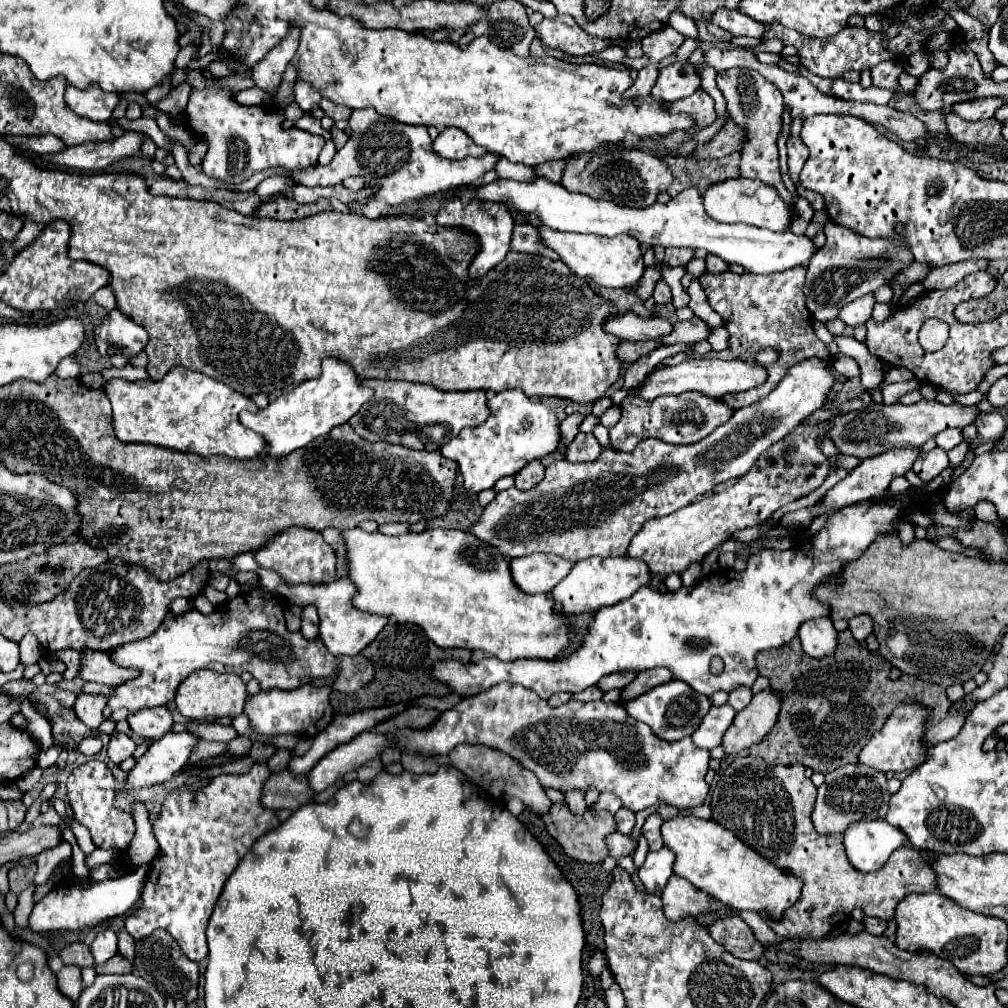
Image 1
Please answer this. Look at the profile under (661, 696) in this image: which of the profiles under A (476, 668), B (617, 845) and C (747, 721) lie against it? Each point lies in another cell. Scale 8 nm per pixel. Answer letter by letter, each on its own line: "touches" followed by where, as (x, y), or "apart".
A: touches (692, 687)
B: apart
C: apart

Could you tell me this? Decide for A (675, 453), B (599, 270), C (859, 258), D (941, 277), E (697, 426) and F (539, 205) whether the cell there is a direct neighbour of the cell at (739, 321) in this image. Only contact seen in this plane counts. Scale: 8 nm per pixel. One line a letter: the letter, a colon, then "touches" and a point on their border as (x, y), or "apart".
A: touches (786, 374)
B: apart
C: touches (804, 294)
D: apart
E: touches (727, 404)
F: touches (775, 272)

